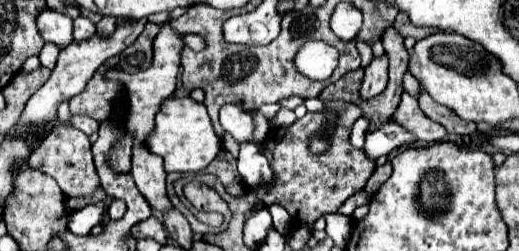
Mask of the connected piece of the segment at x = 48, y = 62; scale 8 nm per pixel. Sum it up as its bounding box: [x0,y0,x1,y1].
[39,43,60,71]

